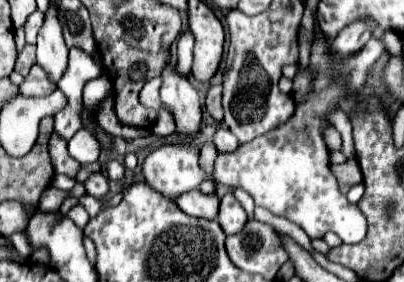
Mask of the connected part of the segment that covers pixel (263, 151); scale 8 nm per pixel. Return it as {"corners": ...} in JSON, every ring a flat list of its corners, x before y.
{"corners":[[318,36,312,40,308,68,314,74,314,90,306,104,298,104,294,116,266,136,258,136,258,140,242,144,230,154,218,154,214,178,228,188,246,188,258,206,302,226,312,240,322,238,326,232,334,232,342,242,358,244,366,234,366,216,340,194,336,178,330,172,328,148,322,138,322,132,328,126,324,114,342,106,346,96,354,96,364,88,368,68,386,54,386,46,372,38,358,56,338,56,330,52,330,44,332,40]]}

